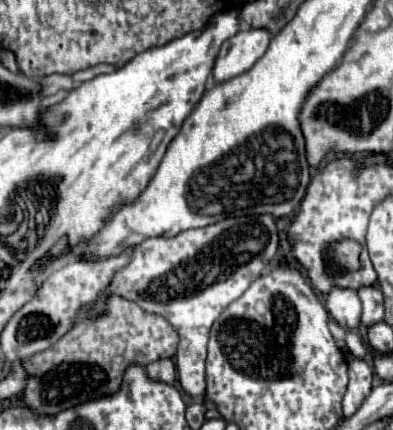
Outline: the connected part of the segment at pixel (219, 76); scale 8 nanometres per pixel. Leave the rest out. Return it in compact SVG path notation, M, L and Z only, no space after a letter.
M253 28L247 32L237 32L237 36L225 40L221 46L213 68L213 78L217 82L227 82L239 74L245 74L265 54L269 42L269 32Z

